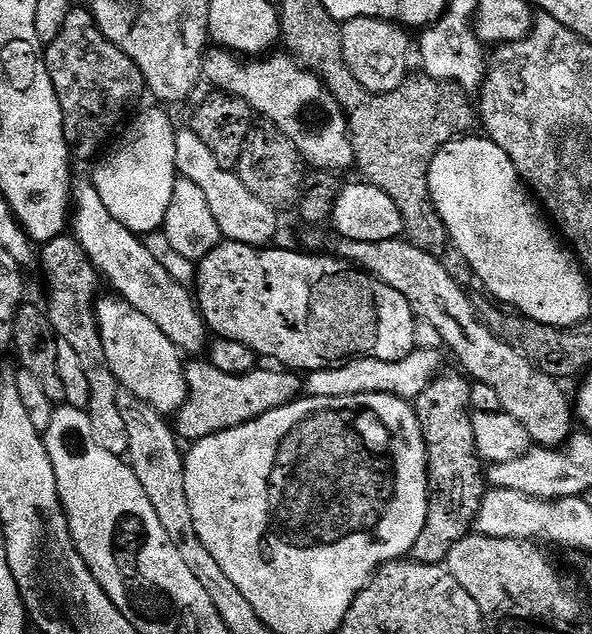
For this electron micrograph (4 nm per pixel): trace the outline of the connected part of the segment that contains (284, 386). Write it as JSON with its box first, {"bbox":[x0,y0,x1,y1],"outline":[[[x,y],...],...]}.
{"bbox":[176,361,299,441],"outline":[[[207,361],[190,362],[185,369],[188,398],[181,410],[176,412],[176,434],[182,440],[189,439],[188,441],[211,437],[215,433],[223,433],[227,429],[235,429],[247,421],[257,419],[271,409],[279,409],[292,403],[295,398],[293,390],[296,387],[298,390],[299,387],[299,379],[293,376],[296,374],[285,369],[261,370],[254,369],[246,375],[232,375],[219,373],[219,369],[215,369],[215,365]]]}

